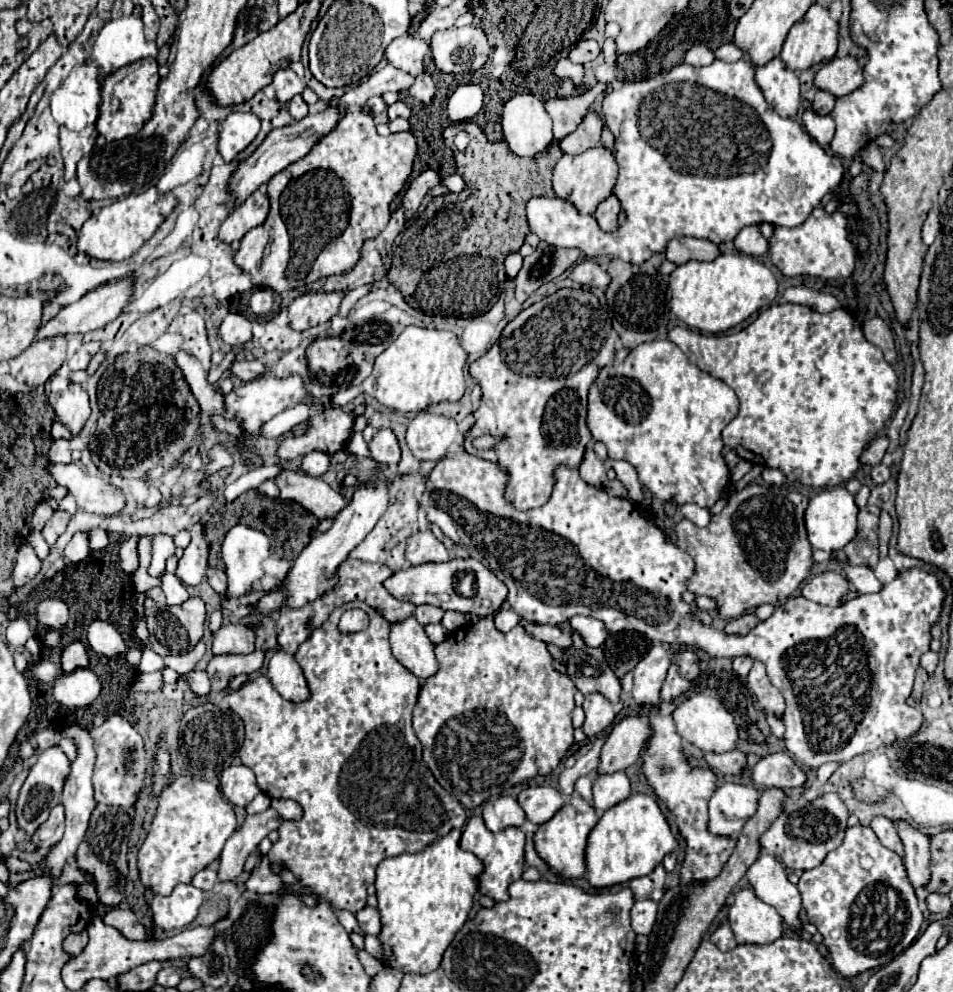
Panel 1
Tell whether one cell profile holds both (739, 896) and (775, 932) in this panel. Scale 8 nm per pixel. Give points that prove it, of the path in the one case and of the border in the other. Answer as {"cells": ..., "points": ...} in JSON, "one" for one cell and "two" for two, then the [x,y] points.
{"cells":"one","points":[[754,916]]}

